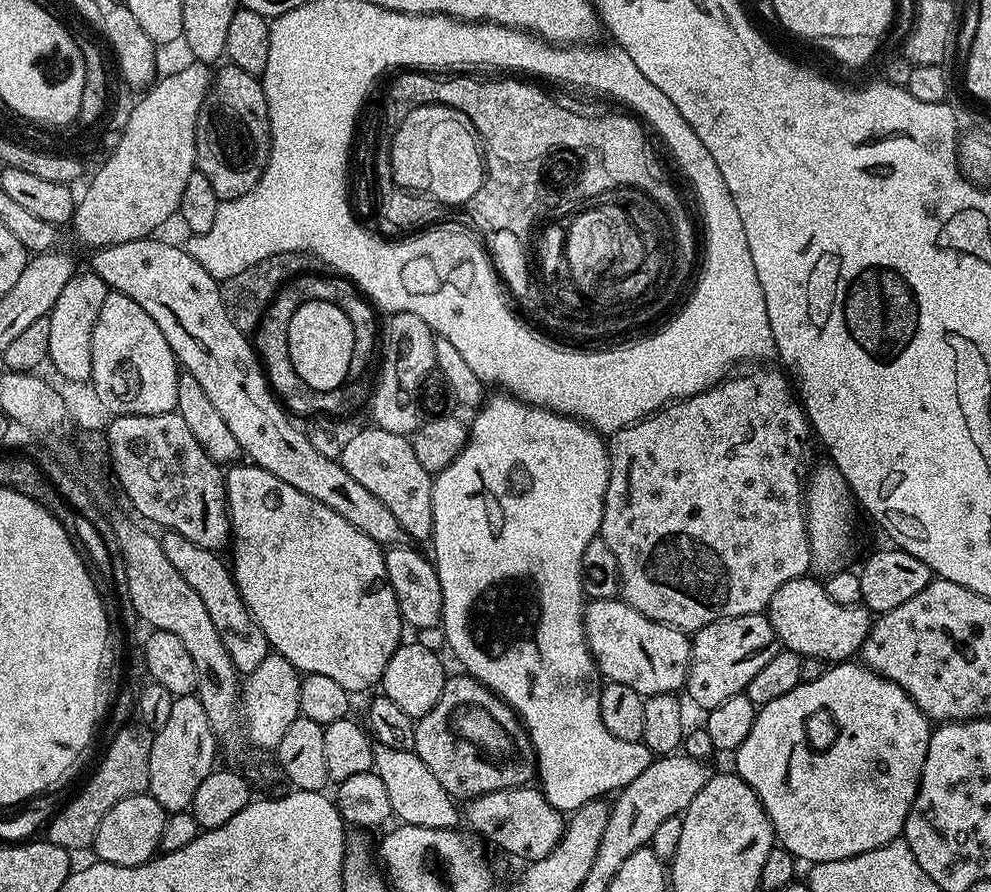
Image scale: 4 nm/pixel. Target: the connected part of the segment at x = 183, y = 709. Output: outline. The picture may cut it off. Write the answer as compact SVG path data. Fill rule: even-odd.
M199 696L175 697L166 726L155 729L150 746L150 782L147 795L154 797L165 813L182 812L192 807L194 790L214 771L218 741L202 710Z

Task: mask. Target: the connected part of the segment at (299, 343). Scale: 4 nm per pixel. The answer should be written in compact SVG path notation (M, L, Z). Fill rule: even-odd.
M321 298L298 306L294 318L290 318L288 340L292 368L313 393L333 392L349 379L348 372L353 371L354 326L350 326L348 313L339 303Z

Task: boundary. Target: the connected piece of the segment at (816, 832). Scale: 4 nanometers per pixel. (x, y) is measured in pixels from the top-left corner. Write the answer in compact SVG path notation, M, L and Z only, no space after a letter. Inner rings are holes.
M836 662L814 682L800 683L790 694L782 694L782 698L774 698L774 702L763 705L757 711L756 721L746 734L746 742L734 753L736 759L735 775L740 776L756 791L757 798L766 810L768 820L772 824L772 831L779 847L785 848L797 861L808 860L809 865L830 862L831 860L845 860L863 852L886 846L892 840L901 839L904 823L910 814L910 806L916 797L920 785L922 766L926 762L926 750L930 746L933 725L920 707L894 682L873 672L871 668L860 662Z

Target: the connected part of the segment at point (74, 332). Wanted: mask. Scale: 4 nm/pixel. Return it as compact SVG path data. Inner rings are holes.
M91 270L73 274L70 282L58 294L58 302L54 302L48 313L50 322L50 350L48 360L56 367L56 372L64 380L73 380L80 384L92 379L92 339L94 338L94 322L98 322L98 314L102 310L102 302L110 291L108 284L98 278Z

